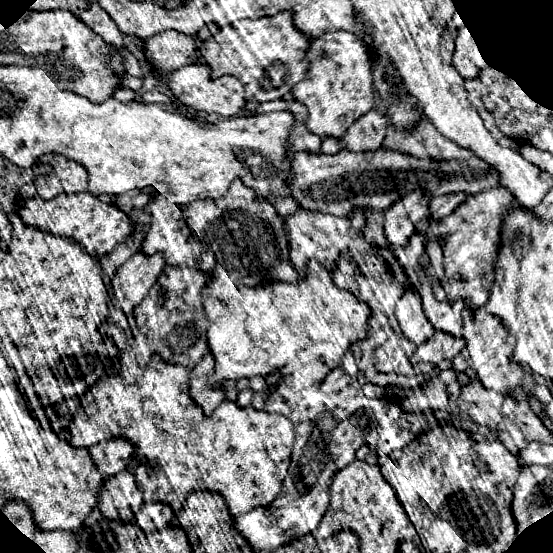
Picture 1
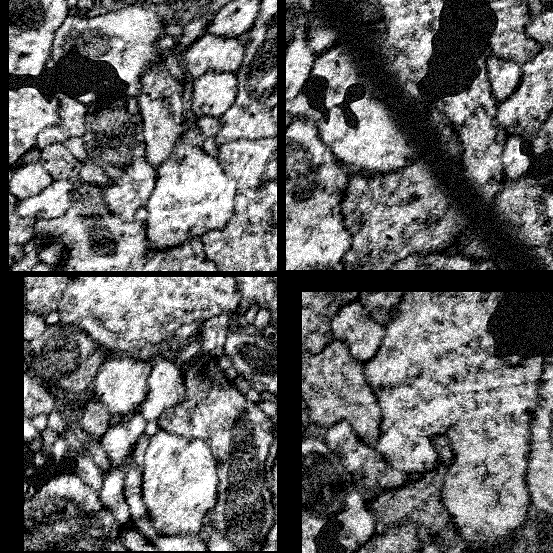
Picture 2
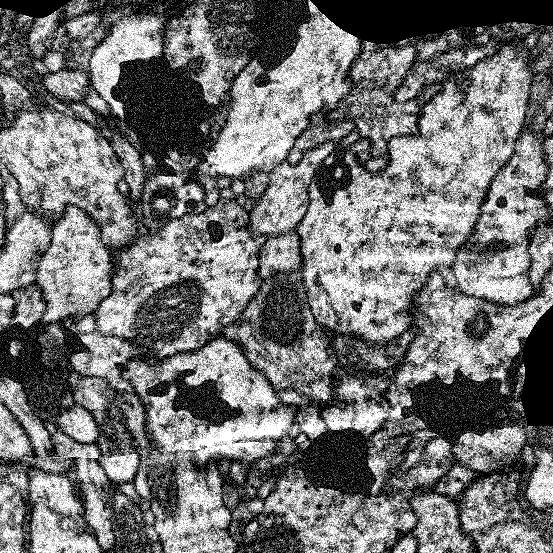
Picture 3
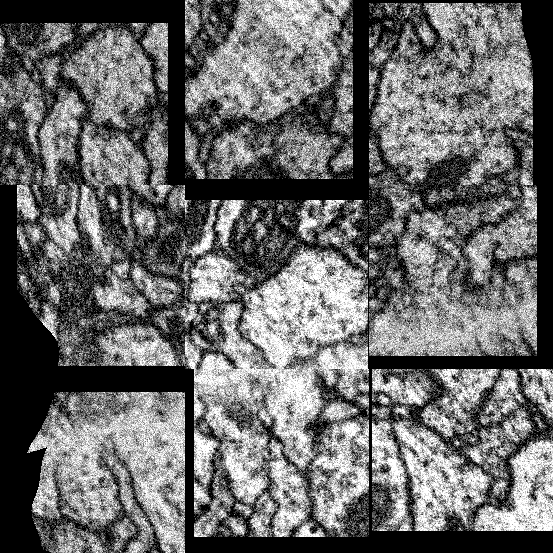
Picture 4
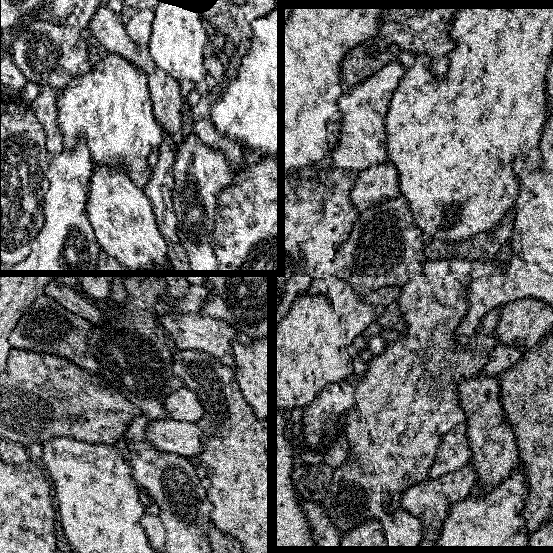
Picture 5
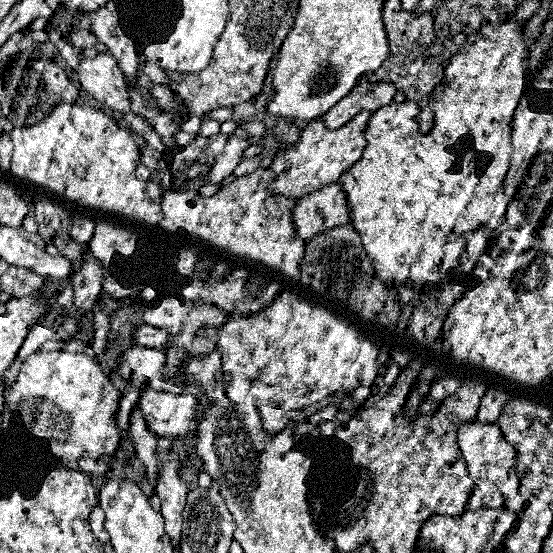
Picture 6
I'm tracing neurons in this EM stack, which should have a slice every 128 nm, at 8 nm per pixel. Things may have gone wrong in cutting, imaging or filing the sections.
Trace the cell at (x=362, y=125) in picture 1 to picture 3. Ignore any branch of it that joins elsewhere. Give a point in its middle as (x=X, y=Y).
(x=28, y=311)

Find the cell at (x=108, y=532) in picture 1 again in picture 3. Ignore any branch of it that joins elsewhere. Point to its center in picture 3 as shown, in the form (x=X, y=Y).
(x=510, y=547)

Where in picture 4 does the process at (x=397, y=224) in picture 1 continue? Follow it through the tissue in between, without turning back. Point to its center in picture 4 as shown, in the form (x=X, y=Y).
(x=160, y=291)

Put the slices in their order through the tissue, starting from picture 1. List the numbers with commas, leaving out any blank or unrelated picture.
1, 4, 5, 3, 6, 2

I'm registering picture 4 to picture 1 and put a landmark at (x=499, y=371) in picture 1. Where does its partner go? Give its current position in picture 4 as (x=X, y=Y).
(x=230, y=435)

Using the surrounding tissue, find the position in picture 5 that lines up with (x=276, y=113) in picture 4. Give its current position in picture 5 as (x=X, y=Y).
(x=298, y=177)

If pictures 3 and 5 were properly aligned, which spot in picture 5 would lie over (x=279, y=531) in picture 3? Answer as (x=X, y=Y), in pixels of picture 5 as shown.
(x=346, y=483)

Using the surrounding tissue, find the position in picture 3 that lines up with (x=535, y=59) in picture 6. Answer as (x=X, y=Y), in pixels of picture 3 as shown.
(x=513, y=122)

